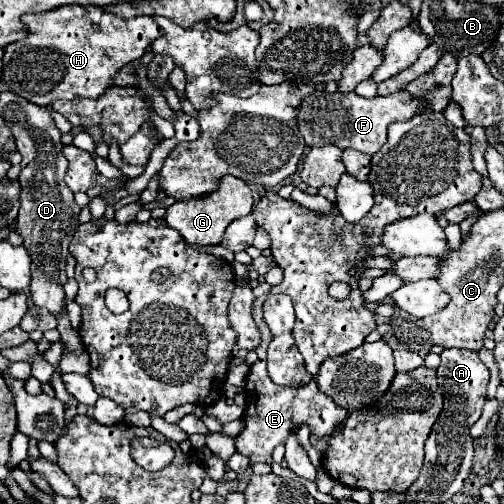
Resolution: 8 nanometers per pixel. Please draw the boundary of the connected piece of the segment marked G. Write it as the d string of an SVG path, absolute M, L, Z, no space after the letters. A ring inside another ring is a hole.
M226 174L226 176L220 178L218 188L214 192L210 192L206 196L200 196L200 198L178 200L176 204L172 204L166 210L164 220L170 228L178 230L188 244L200 244L200 246L220 244L226 226L230 222L238 220L238 218L248 216L252 212L252 206L254 206L254 198L252 198L250 186L246 182L242 182L240 178Z

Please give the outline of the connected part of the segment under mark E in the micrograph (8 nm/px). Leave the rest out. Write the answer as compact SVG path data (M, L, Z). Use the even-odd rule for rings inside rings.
M265 296L257 298L253 303L254 322L262 334L262 342L258 346L258 360L250 366L250 372L246 376L246 408L244 408L244 430L234 438L236 450L244 454L252 464L254 462L272 462L272 450L276 444L286 442L286 438L299 430L302 424L307 424L311 434L330 434L334 432L336 424L346 418L346 410L334 404L326 394L318 392L314 382L308 382L300 388L290 388L290 386L280 386L274 384L268 376L267 370L267 349L270 344L270 329L263 319L263 303Z

